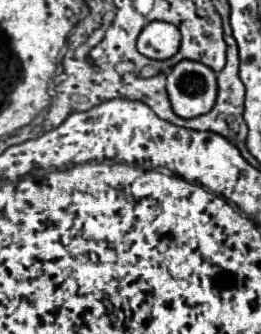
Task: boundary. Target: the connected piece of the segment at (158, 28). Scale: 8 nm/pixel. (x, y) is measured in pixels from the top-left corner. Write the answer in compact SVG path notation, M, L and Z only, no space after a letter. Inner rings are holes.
M165 21L149 23L137 39L137 51L157 61L173 57L179 51L179 45L181 45L181 31L173 23Z

